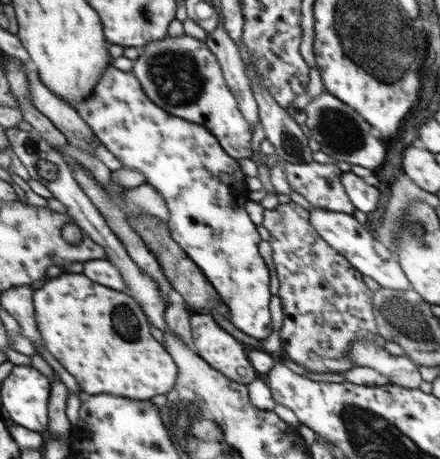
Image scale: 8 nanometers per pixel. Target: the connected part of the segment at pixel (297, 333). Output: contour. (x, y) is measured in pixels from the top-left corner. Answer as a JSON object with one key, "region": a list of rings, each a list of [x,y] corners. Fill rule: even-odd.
{"region":[[[293,201],[265,210],[263,226],[270,232],[268,243],[280,281],[278,297],[284,313],[282,351],[310,372],[339,373],[352,369],[356,366],[348,356],[352,342],[374,342],[374,335],[378,334],[373,314],[374,293],[365,285],[363,274],[320,237],[310,224],[309,211]]]}

